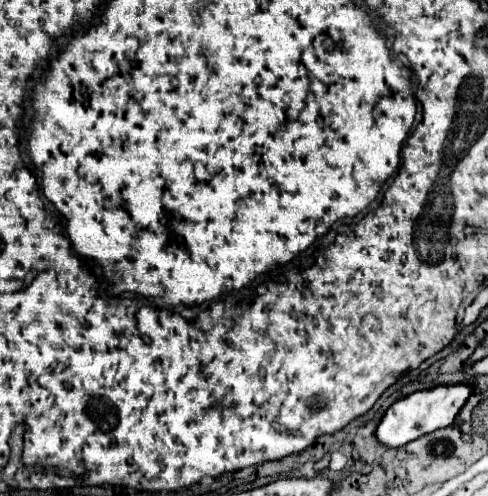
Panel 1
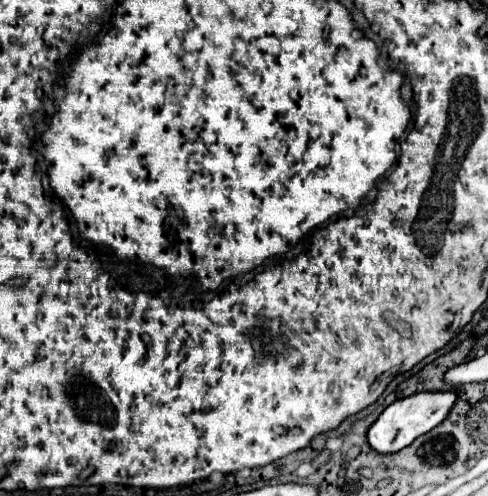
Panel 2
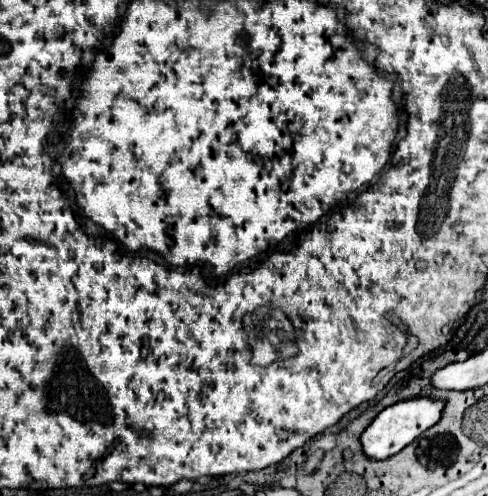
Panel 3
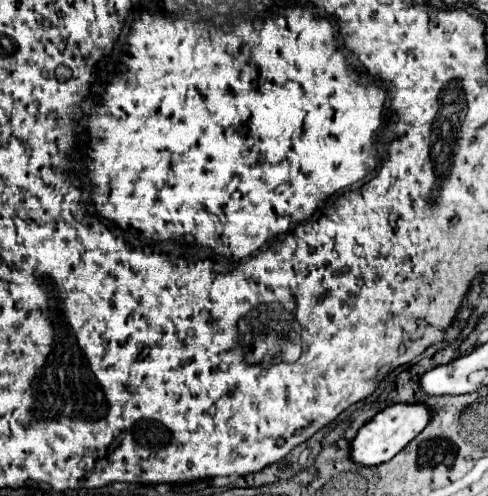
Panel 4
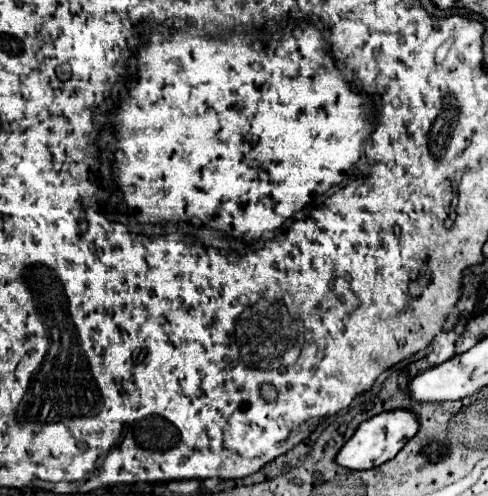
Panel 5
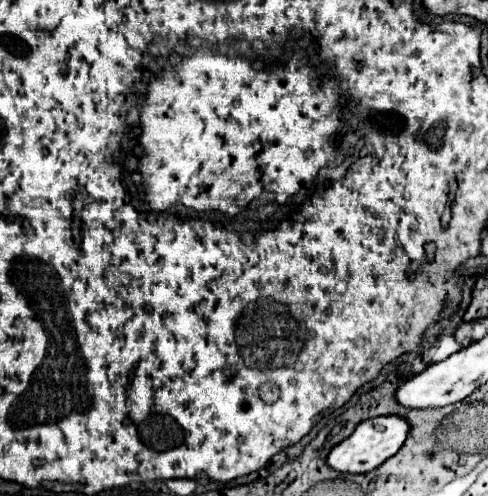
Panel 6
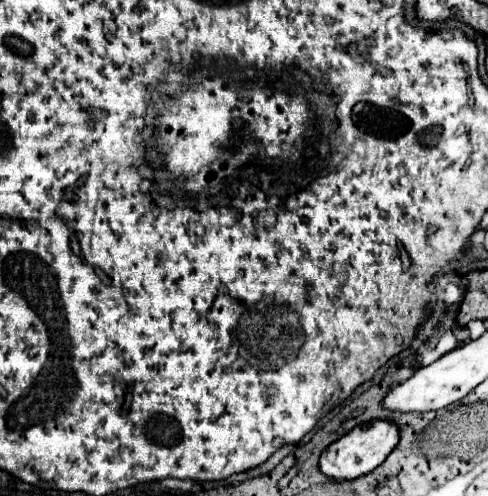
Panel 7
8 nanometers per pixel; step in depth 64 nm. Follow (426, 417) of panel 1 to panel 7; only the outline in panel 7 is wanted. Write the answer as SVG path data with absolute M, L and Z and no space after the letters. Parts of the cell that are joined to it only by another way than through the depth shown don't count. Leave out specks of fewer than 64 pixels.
M374 420L368 424L356 426L354 430L350 430L348 434L344 434L336 442L332 442L322 452L320 472L334 480L356 480L356 478L372 472L374 468L378 468L386 460L386 456L394 450L396 444L398 444L398 428L394 422Z

